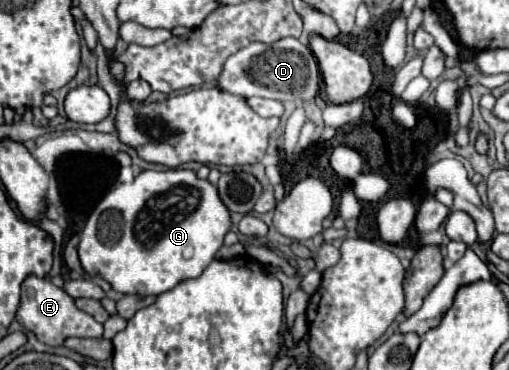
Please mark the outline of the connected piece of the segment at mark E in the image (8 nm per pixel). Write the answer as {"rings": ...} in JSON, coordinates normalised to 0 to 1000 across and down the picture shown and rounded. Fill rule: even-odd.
{"rings":[[[53,749],[41,770],[41,830],[33,841],[33,868],[65,895],[81,927],[120,932],[132,911],[202,911],[202,878],[191,873],[179,851],[147,830],[147,808],[132,797],[120,776],[104,770],[96,754]]]}

